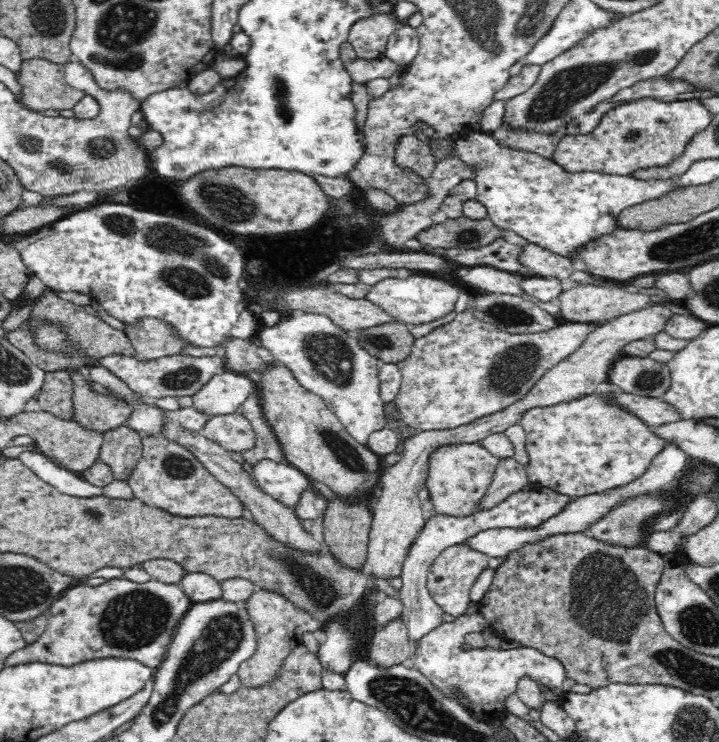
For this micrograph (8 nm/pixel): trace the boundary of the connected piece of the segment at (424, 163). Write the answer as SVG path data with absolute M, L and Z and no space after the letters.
M415 135L404 136L398 140L394 159L398 164L402 164L402 167L418 171L418 175L422 175L422 178L428 178L437 165L430 145L418 140Z

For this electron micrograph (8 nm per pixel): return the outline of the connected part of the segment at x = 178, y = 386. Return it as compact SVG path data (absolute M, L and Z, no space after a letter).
M113 355L110 357L102 358L98 364L93 366L104 365L107 370L114 372L118 378L124 380L124 383L128 384L134 392L139 395L156 400L158 398L164 398L164 396L173 396L175 398L179 396L192 396L196 391L202 389L206 383L208 383L212 377L226 373L228 368L226 366L226 358L216 356L204 356L204 357L190 357L172 355L158 360L150 360L150 362L140 362L135 356L126 357L122 355Z

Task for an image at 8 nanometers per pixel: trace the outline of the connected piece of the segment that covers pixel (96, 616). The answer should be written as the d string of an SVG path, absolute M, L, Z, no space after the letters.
M110 579L107 584L95 588L79 585L67 589L50 606L50 617L47 618L47 626L42 636L34 642L27 643L24 648L14 651L4 666L34 661L72 666L75 662L83 660L120 656L134 658L150 667L158 667L166 656L175 628L192 606L193 603L178 584L165 584L155 579L145 584L137 584L126 579Z

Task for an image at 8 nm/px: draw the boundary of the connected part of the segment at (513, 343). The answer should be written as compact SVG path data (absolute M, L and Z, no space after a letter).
M468 308L452 323L415 340L411 354L397 363L402 381L393 401L402 420L419 431L452 430L470 424L524 398L548 370L577 352L596 328L562 323L553 330L512 335L474 321Z

